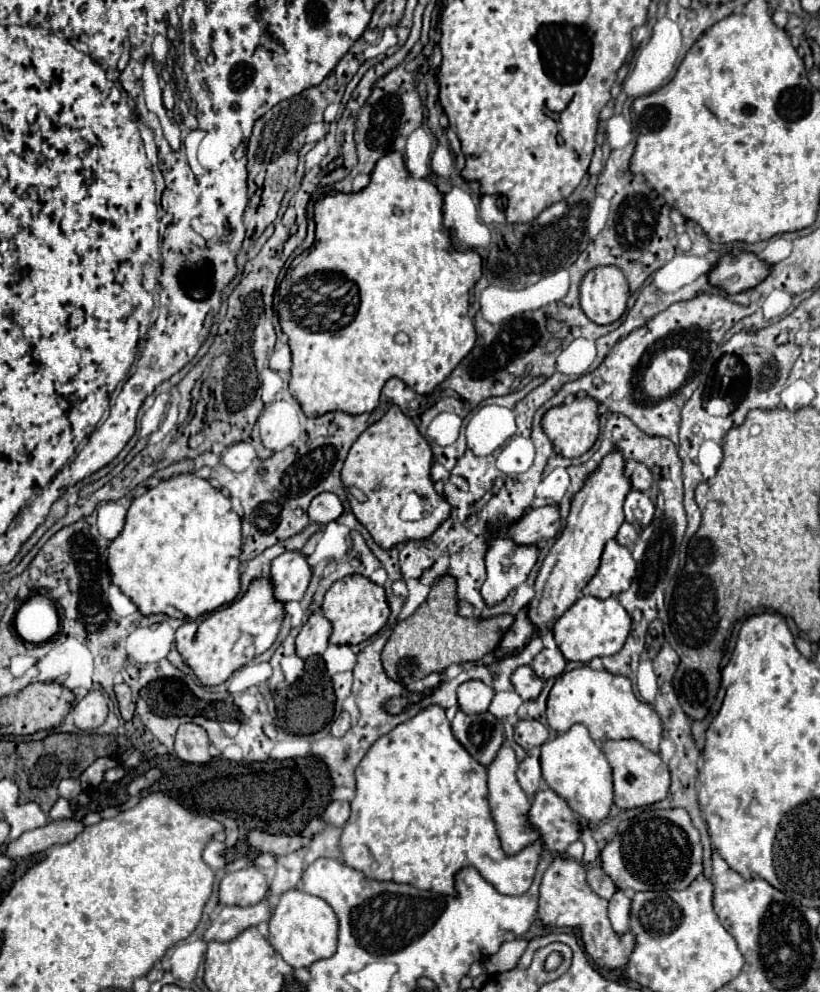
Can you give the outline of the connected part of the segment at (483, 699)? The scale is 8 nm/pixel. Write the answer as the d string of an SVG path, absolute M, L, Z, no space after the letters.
M465 681L457 689L457 701L461 711L467 711L467 715L485 713L493 699L493 693L495 691L483 681Z

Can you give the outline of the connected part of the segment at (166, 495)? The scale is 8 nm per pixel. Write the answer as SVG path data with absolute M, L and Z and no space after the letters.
M187 473L161 481L131 503L123 531L108 547L107 565L111 583L117 585L143 615L165 613L175 619L193 621L231 603L239 595L239 555L241 519L233 511L229 497L211 487L209 481Z

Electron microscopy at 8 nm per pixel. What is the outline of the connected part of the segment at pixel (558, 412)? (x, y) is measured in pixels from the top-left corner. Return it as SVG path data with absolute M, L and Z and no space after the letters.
M575 397L569 403L551 407L543 415L541 427L563 457L581 457L593 447L599 435L597 401Z

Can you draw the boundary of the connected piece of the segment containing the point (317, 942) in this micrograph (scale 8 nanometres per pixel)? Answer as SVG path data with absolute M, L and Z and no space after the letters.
M299 889L283 893L269 919L269 941L273 949L295 969L309 967L319 959L331 957L337 951L337 931L339 921L331 905L321 897L303 893Z

